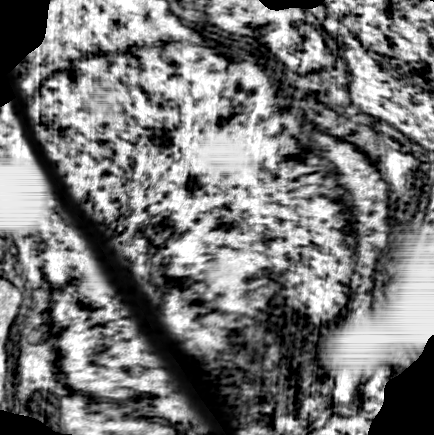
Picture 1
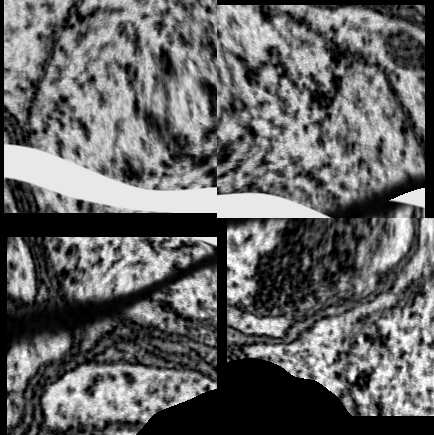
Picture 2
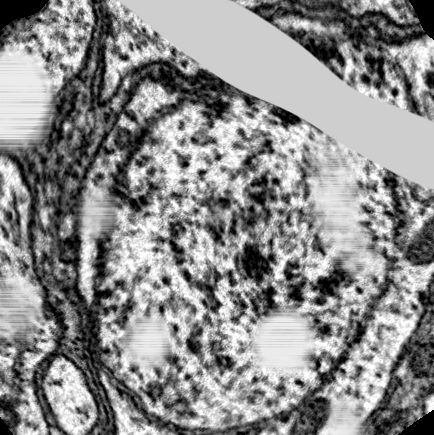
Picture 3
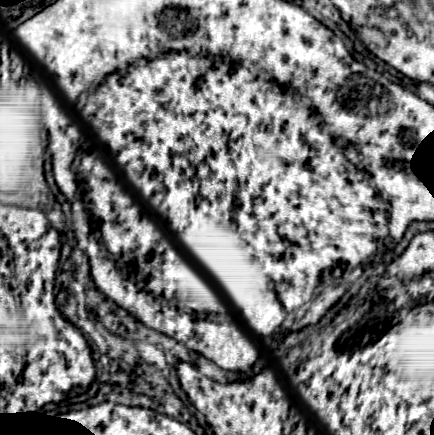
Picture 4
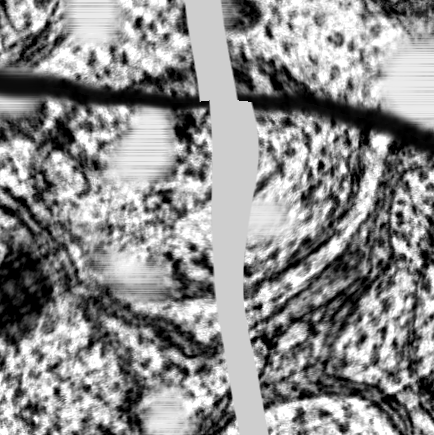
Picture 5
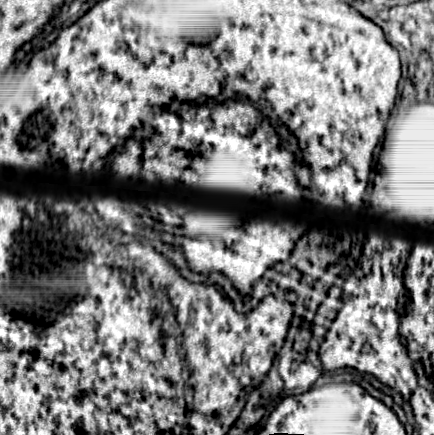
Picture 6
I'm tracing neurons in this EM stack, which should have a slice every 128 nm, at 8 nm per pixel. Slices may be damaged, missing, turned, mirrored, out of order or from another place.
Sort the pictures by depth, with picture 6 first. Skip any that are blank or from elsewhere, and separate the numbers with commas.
6, 5, 4, 3, 2, 1

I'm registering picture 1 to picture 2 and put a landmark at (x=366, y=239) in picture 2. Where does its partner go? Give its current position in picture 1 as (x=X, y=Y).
(x=243, y=422)

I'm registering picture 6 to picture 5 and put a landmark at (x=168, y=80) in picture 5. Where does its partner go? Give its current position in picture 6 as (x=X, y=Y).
(x=181, y=86)

